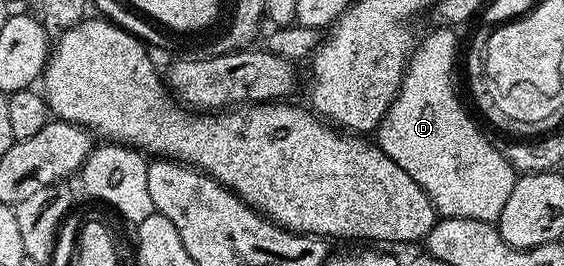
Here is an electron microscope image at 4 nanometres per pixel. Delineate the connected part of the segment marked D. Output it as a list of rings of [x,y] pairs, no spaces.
[[[440,29],[444,31],[432,32],[413,52],[408,62],[408,68],[404,70],[404,80],[400,86],[400,92],[396,95],[396,100],[390,105],[390,109],[386,113],[386,117],[382,120],[378,128],[378,145],[387,155],[392,158],[396,164],[402,169],[406,169],[406,173],[410,173],[410,177],[414,177],[414,181],[420,186],[430,197],[430,201],[436,206],[437,212],[441,216],[450,219],[477,219],[478,221],[486,221],[495,224],[502,213],[502,205],[506,205],[507,199],[510,197],[510,189],[514,189],[518,172],[509,165],[504,156],[503,150],[499,146],[495,147],[486,136],[480,132],[480,127],[464,112],[464,107],[460,104],[460,99],[456,96],[456,87],[452,84],[452,74],[456,71],[456,35],[455,30]]]

